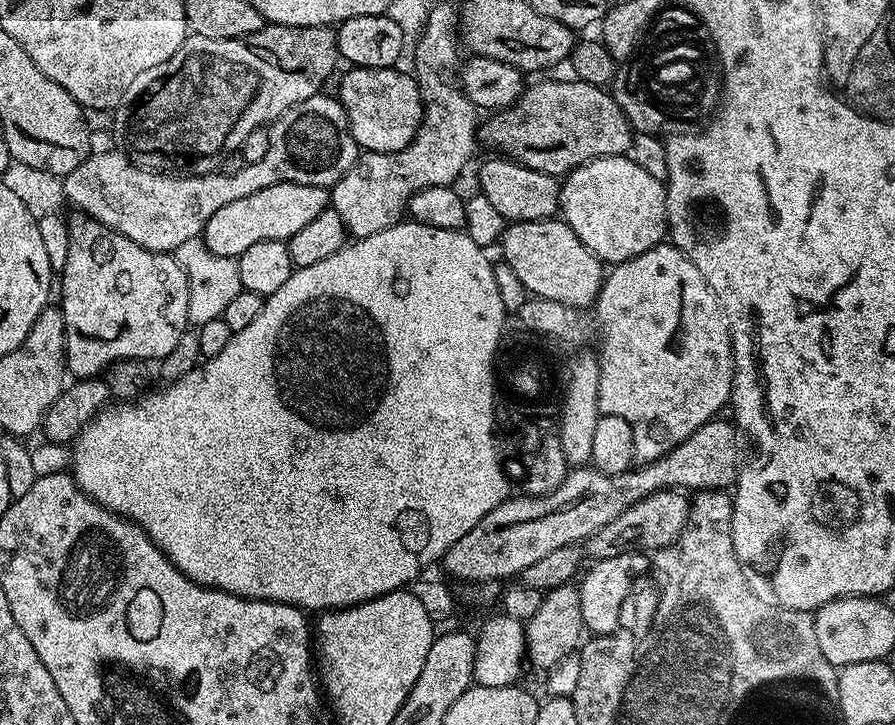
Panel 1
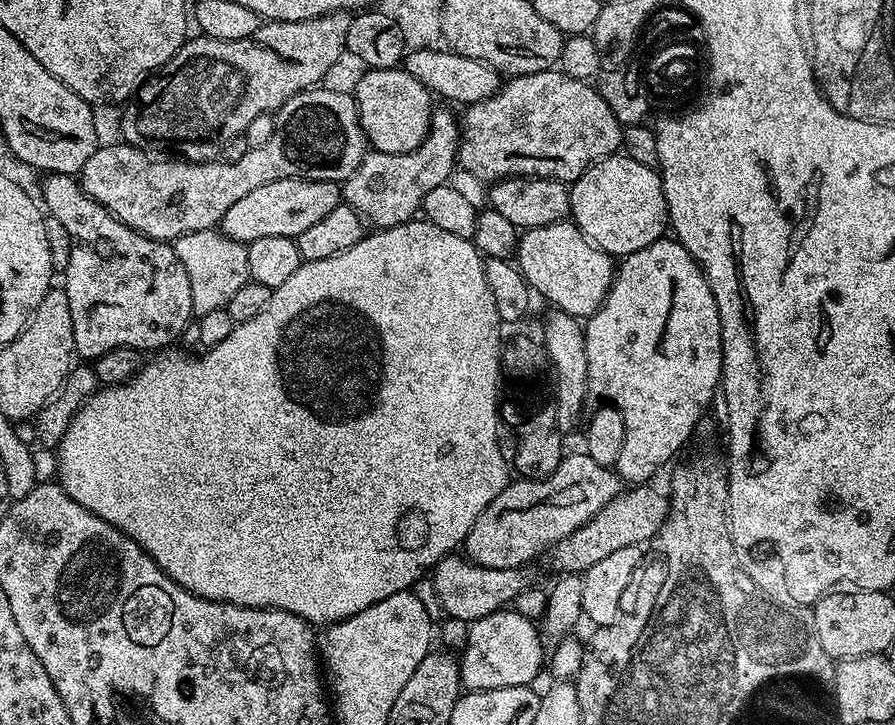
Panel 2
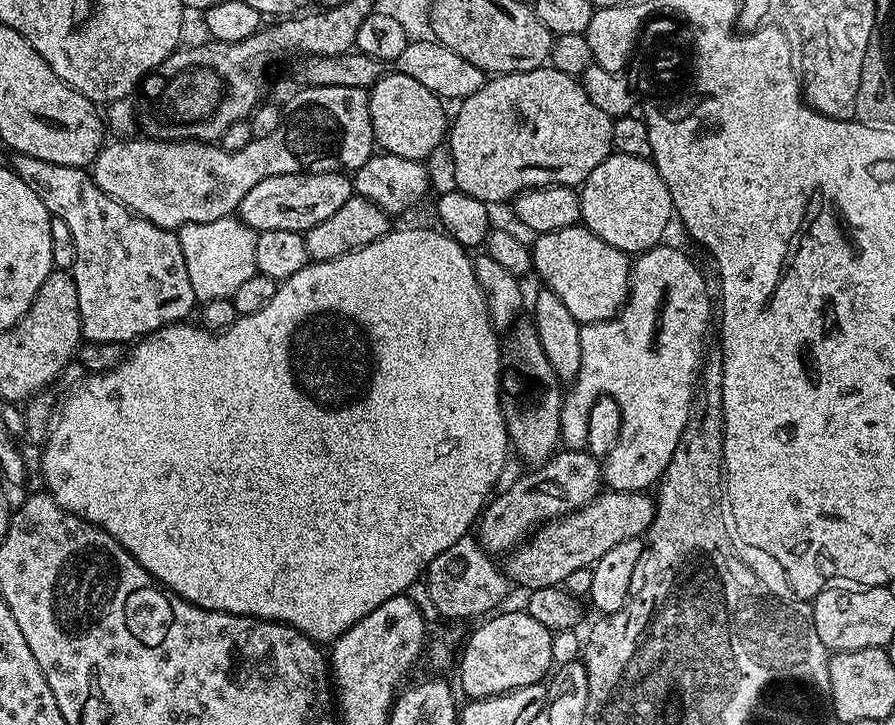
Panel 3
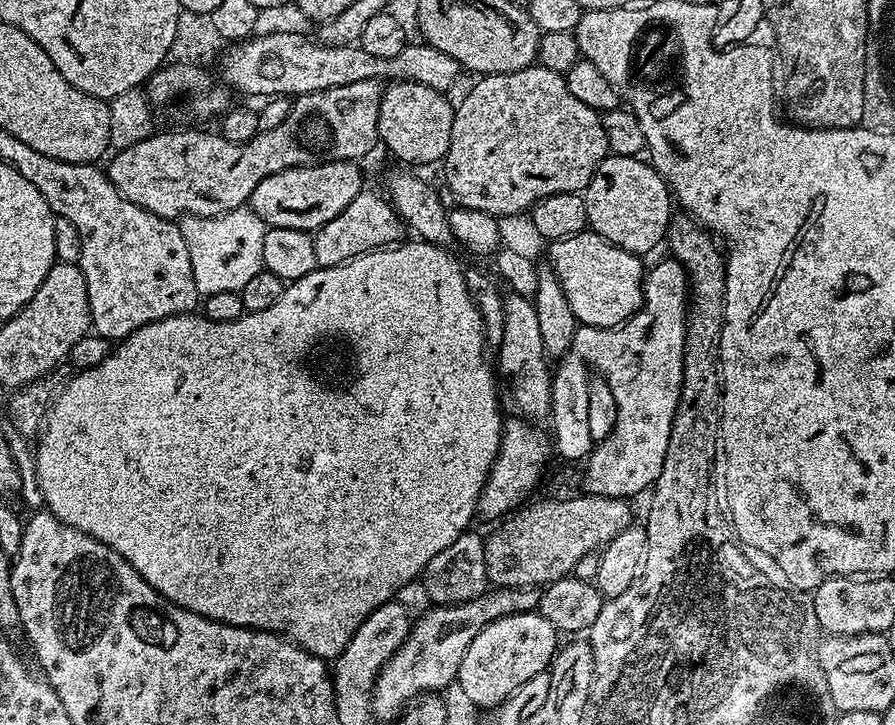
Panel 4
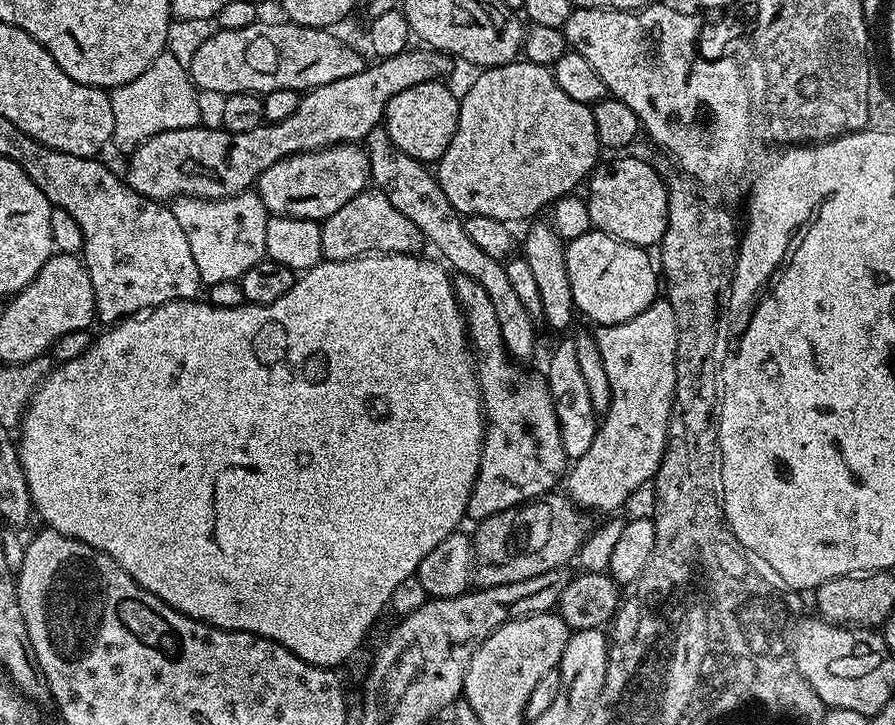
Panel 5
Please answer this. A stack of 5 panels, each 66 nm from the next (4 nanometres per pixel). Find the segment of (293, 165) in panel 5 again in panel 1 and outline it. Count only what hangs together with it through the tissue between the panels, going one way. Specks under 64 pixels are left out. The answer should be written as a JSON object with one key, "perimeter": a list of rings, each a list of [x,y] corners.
{"perimeter":[[[279,184],[266,186],[266,190],[258,190],[258,194],[250,194],[250,198],[238,198],[238,202],[230,202],[230,206],[222,206],[210,222],[206,222],[202,239],[214,254],[240,257],[254,242],[282,240],[287,242],[291,236],[298,234],[302,226],[306,226],[313,218],[318,218],[330,206],[329,189],[305,184]]]}

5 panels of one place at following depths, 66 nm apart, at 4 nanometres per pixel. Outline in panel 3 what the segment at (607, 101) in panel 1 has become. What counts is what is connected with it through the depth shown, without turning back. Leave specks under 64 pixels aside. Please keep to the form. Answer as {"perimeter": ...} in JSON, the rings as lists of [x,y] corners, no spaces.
{"perimeter":[[[551,66],[493,75],[485,79],[477,92],[459,101],[457,108],[460,109],[451,117],[446,137],[455,187],[489,206],[511,201],[530,188],[549,188],[552,184],[579,186],[594,166],[614,152],[613,117],[602,114],[602,110],[586,98],[586,90],[577,77],[562,74],[562,70]]]}

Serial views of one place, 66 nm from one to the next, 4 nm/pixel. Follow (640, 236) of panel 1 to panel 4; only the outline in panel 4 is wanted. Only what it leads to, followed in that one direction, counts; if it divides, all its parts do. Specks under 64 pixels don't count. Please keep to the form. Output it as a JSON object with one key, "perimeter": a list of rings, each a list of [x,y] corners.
{"perimeter":[[[609,154],[598,166],[594,178],[590,178],[583,193],[588,215],[588,228],[606,238],[614,246],[627,252],[645,254],[651,248],[665,243],[668,234],[668,225],[674,215],[674,200],[670,189],[663,178],[652,167],[647,159],[640,156],[613,156]]]}

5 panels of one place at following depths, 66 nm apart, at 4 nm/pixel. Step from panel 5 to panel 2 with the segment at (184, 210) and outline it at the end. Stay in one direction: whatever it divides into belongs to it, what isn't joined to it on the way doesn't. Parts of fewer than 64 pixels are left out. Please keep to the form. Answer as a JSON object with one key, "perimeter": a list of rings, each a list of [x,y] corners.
{"perimeter":[[[207,228],[180,236],[174,241],[174,247],[178,262],[186,266],[186,278],[190,278],[190,302],[197,317],[219,308],[227,309],[235,292],[249,283],[248,245],[232,240],[219,230]]]}

